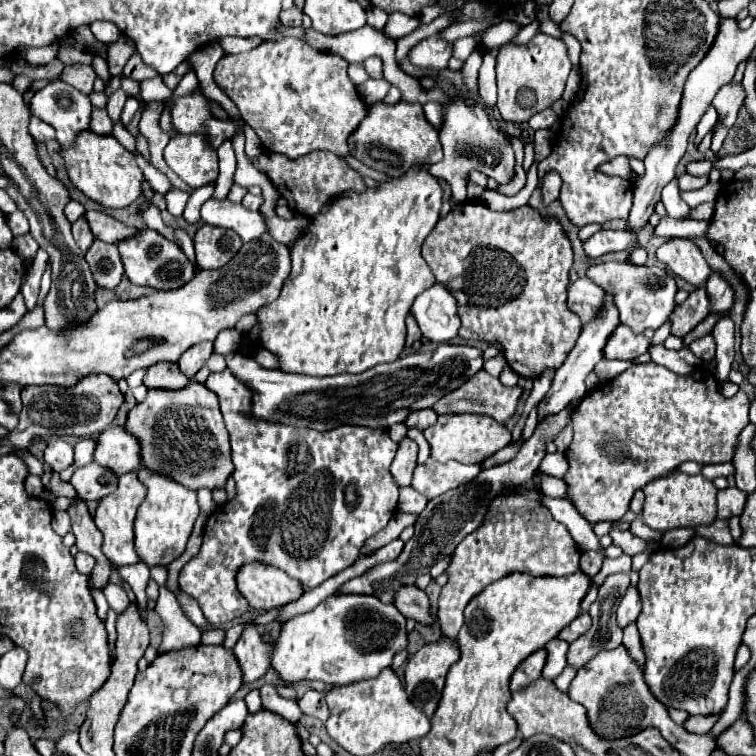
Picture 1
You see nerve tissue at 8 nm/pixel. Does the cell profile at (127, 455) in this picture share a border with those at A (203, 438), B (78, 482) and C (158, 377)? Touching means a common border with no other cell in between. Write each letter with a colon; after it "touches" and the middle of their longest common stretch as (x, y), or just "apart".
A: touches (137, 442)
B: touches (105, 467)
C: apart

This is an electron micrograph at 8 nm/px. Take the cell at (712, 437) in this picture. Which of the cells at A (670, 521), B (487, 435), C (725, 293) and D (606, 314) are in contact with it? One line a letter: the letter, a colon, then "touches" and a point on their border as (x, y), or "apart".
A: touches (660, 477)
B: apart
C: apart
D: touches (579, 399)

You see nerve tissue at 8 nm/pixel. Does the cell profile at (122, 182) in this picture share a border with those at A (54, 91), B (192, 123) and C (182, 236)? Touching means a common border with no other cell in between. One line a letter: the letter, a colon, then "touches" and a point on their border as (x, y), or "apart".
A: touches (74, 137)
B: apart
C: apart

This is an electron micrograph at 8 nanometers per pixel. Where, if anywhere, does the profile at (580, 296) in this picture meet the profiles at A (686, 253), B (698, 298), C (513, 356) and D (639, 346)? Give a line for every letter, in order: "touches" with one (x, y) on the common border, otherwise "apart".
A: apart
B: apart
C: touches (570, 309)
D: apart

